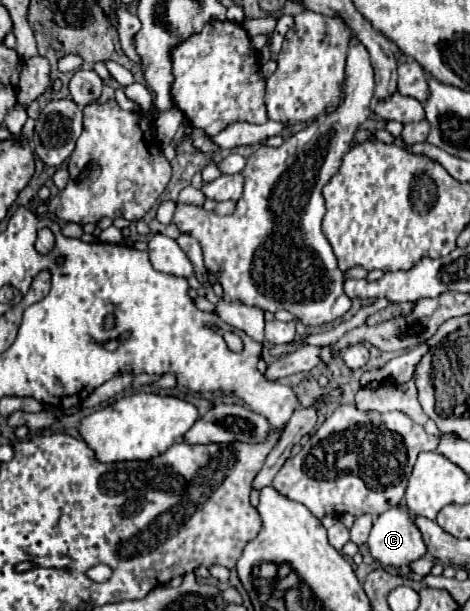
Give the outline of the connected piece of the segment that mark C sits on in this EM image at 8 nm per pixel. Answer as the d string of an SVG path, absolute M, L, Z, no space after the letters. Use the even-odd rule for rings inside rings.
M402 506L390 508L374 520L366 544L374 560L394 568L408 566L426 554L420 530L412 524L412 514Z

